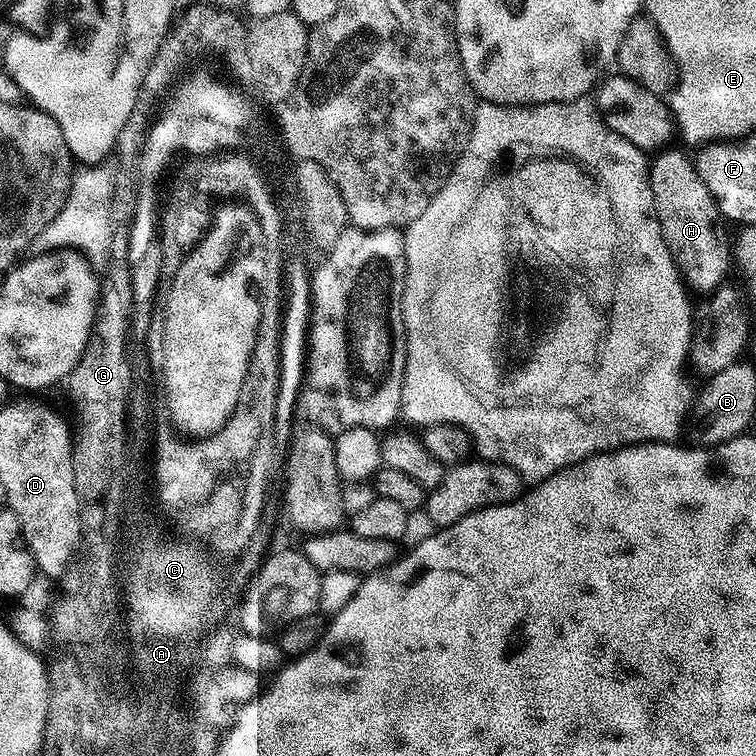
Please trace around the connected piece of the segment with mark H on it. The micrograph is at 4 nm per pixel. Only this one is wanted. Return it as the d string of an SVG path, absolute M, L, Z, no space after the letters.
M669 146L651 157L648 185L652 187L652 201L662 238L685 285L693 293L715 292L725 283L728 264L730 268L730 244L724 241L724 232L720 229L721 214L695 163L689 157L687 160L676 146Z

